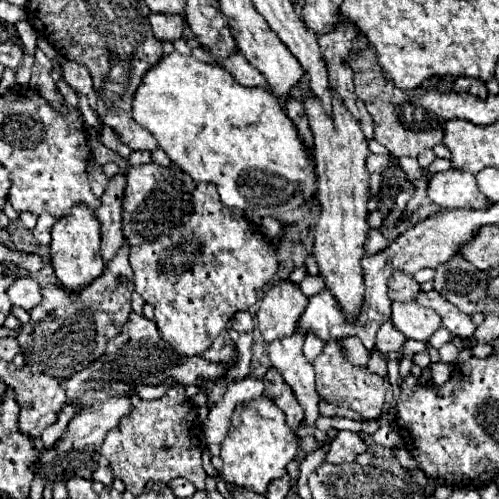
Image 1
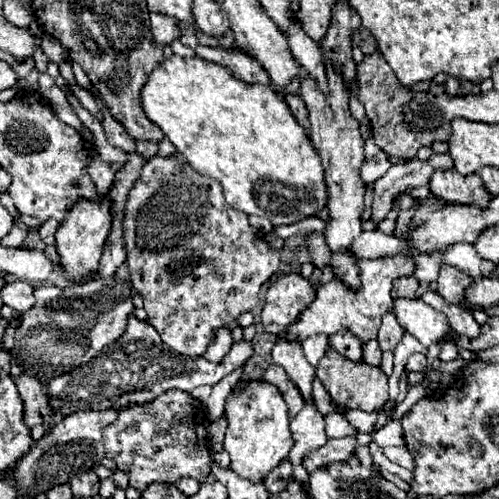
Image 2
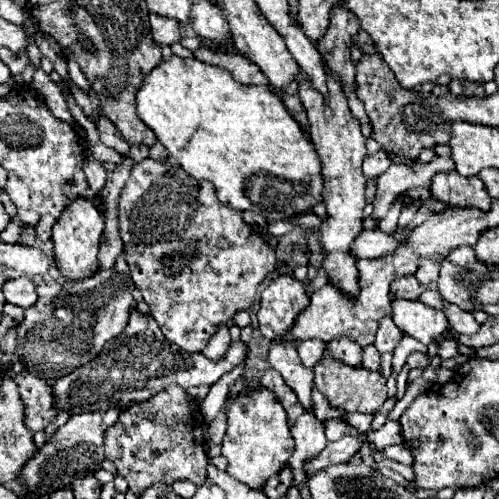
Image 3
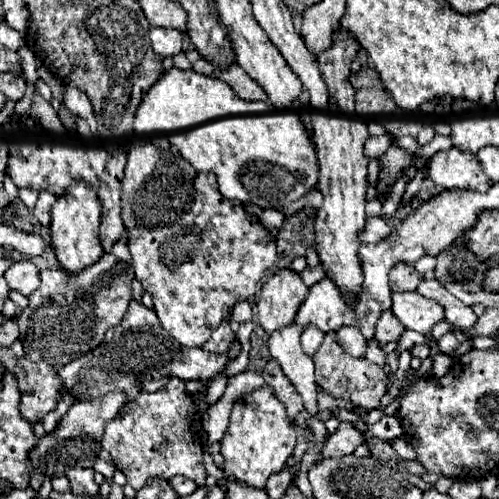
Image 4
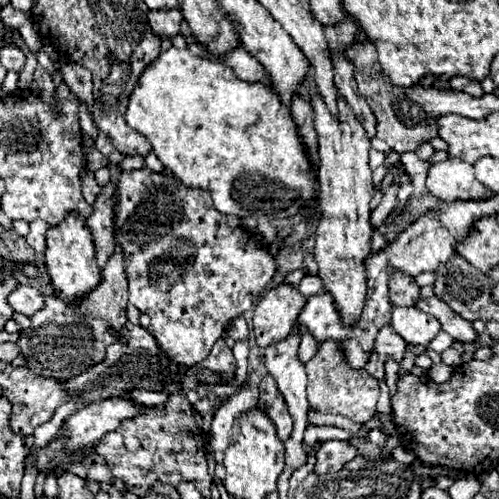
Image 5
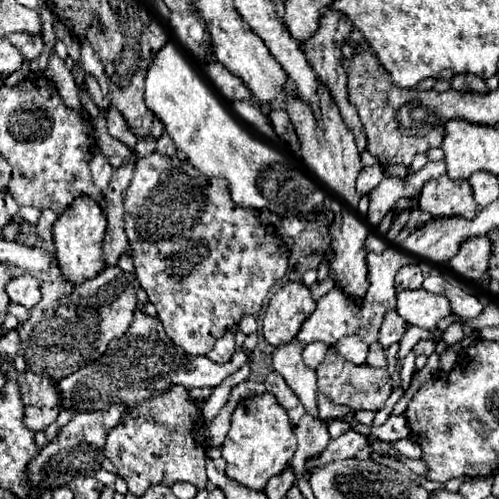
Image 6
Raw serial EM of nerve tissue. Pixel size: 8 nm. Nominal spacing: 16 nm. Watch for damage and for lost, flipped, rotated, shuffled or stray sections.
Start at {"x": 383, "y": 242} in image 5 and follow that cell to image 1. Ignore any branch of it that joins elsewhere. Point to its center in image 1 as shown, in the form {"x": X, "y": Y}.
{"x": 378, "y": 241}

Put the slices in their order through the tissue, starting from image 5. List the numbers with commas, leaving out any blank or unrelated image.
5, 1, 4, 6, 3, 2

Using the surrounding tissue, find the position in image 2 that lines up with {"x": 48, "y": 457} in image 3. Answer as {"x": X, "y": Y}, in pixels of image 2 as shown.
{"x": 45, "y": 453}

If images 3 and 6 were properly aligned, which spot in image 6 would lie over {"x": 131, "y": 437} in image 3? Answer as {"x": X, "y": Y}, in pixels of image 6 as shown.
{"x": 132, "y": 438}

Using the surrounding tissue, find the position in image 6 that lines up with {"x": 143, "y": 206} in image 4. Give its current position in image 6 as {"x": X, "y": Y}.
{"x": 148, "y": 219}

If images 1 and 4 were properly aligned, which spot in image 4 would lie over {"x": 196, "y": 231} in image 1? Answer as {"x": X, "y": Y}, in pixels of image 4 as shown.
{"x": 196, "y": 221}

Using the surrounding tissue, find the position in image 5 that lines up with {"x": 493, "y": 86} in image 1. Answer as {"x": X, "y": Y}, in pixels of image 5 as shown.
{"x": 487, "y": 85}

